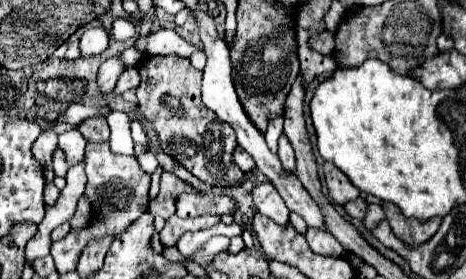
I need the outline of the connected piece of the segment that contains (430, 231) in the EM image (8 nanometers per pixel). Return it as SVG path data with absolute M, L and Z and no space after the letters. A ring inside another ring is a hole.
M381 201L381 207L385 211L385 217L387 217L395 237L401 239L409 247L427 243L441 225L441 219L429 219L427 223L415 223L411 219L403 219L403 215L399 215L399 211L395 211L395 205L389 201Z

